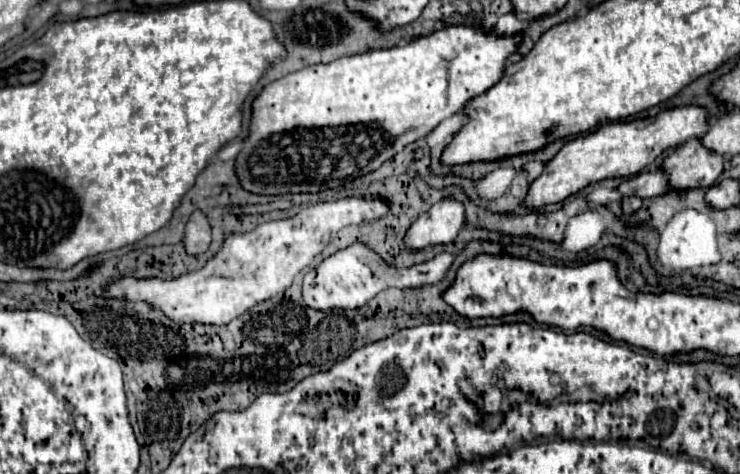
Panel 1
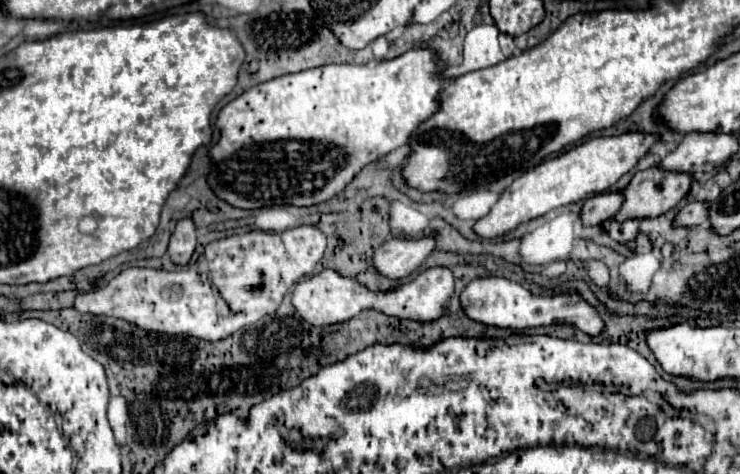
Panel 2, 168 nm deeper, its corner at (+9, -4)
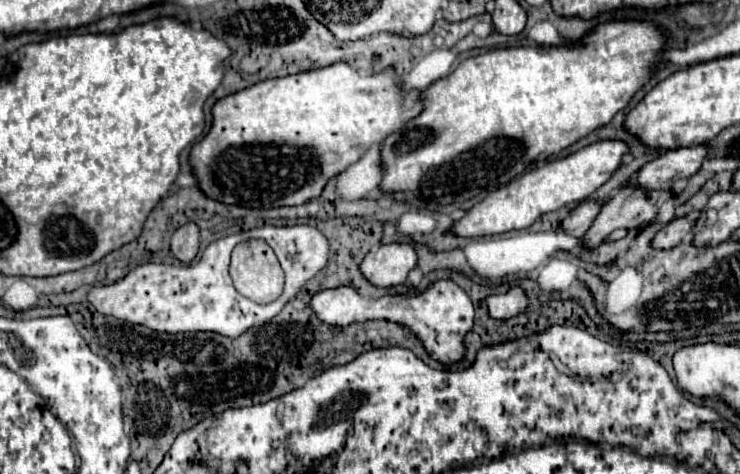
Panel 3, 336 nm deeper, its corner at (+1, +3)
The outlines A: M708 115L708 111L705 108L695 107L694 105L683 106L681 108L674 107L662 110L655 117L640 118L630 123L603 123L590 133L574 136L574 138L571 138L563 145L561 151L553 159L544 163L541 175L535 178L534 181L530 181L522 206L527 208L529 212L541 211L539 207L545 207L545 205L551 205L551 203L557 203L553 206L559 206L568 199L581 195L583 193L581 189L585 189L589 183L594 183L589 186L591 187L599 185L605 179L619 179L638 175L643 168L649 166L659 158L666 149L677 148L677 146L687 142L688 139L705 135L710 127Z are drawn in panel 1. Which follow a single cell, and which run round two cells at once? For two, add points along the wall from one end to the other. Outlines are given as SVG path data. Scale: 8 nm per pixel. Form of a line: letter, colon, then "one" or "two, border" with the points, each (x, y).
A: one

